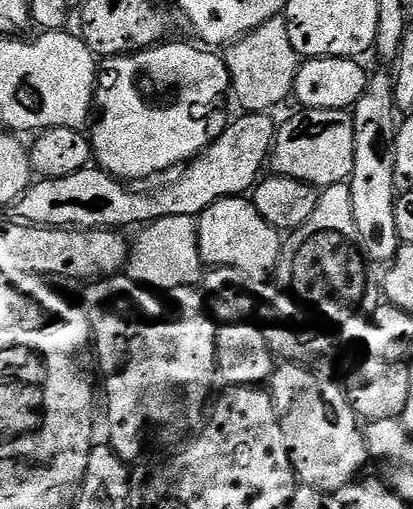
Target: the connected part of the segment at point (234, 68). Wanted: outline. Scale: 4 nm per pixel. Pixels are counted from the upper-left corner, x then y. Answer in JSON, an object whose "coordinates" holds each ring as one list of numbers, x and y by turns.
{"coordinates":[[284,19,268,20,224,49,232,95,241,100,285,100,293,96,299,57,291,46]]}

